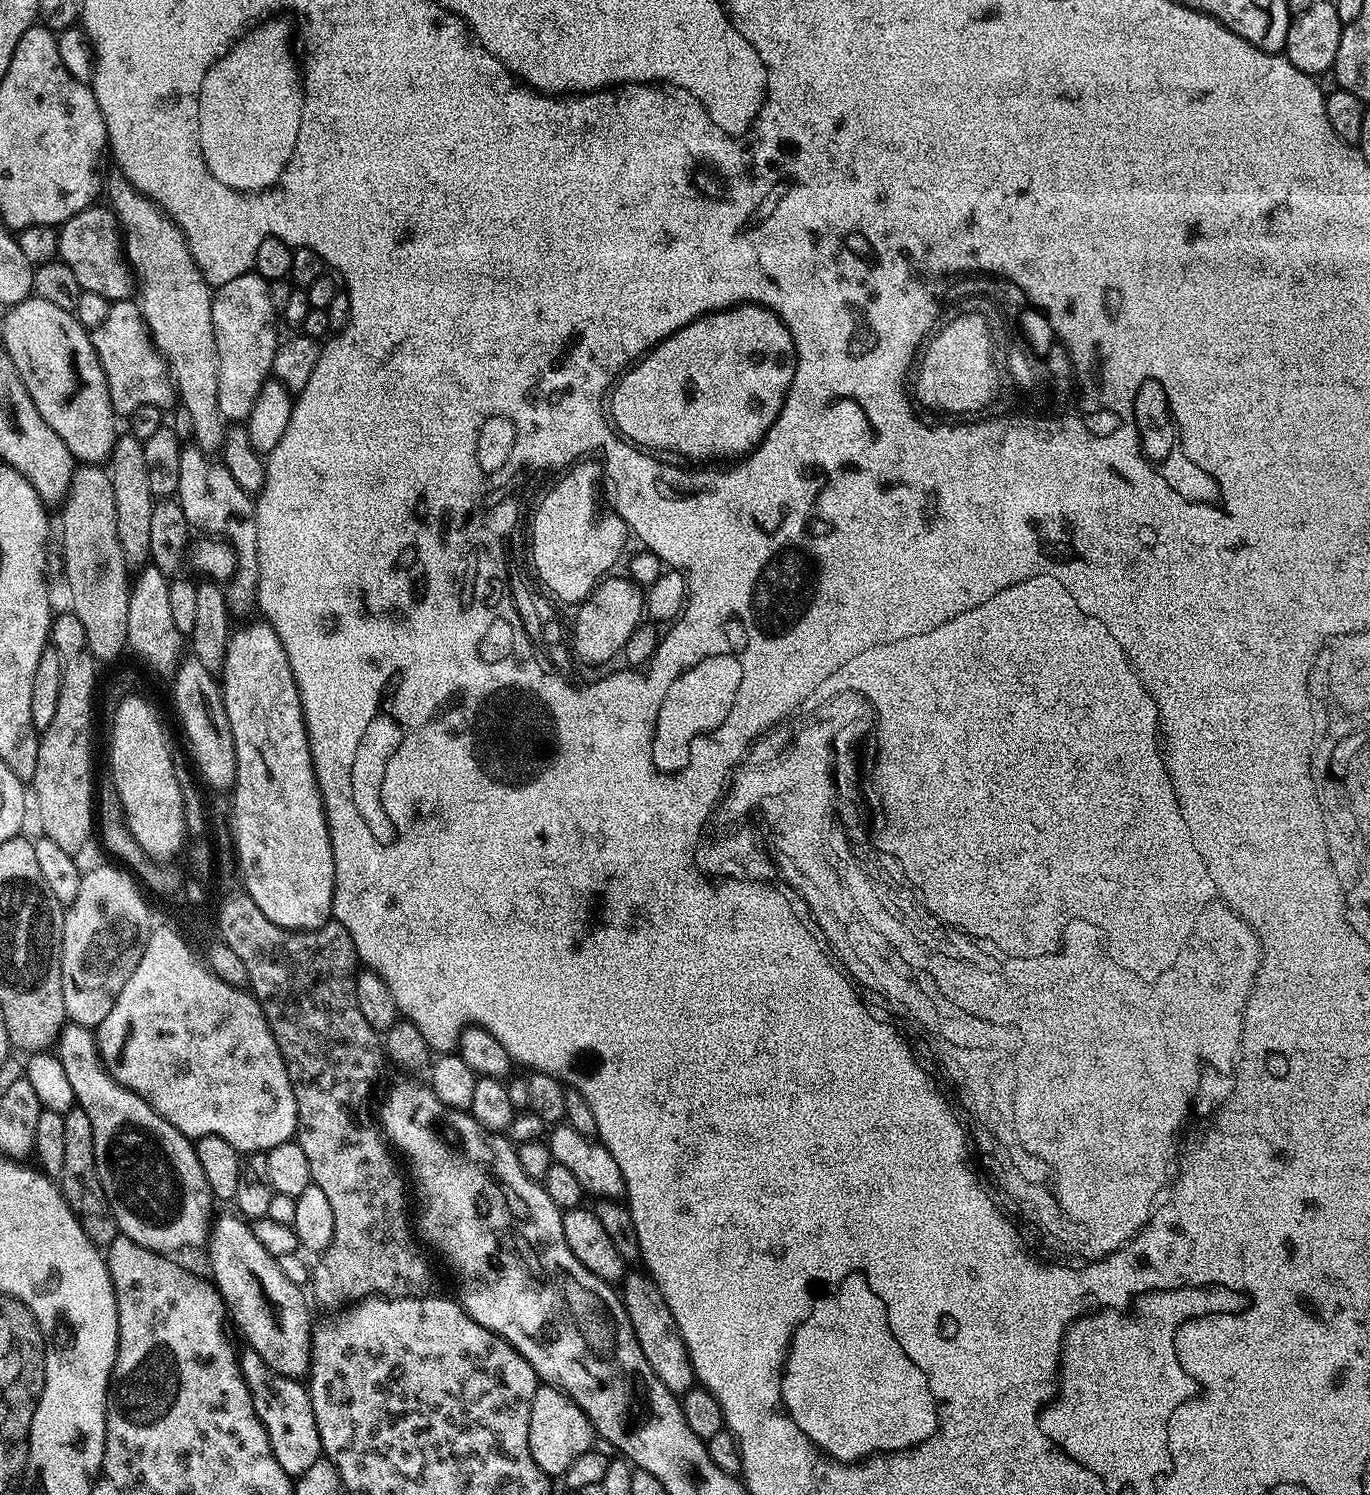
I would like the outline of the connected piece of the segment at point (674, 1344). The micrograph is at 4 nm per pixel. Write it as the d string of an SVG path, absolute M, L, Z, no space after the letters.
M629 1271L622 1281L624 1309L630 1318L634 1338L638 1338L638 1346L642 1346L642 1354L646 1354L646 1362L650 1362L650 1370L654 1370L658 1382L662 1382L662 1386L666 1386L666 1390L671 1392L686 1393L694 1387L697 1379L690 1362L690 1354L686 1350L686 1342L678 1330L678 1322L674 1322L670 1306L666 1306L651 1277L634 1272L636 1271Z

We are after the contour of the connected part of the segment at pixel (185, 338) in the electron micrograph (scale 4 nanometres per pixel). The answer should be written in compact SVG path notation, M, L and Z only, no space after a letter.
M120 178L117 179L117 181L117 184L112 184L109 188L107 185L106 196L108 192L109 198L112 199L112 201L110 201L110 207L112 211L115 212L119 227L122 229L124 235L122 243L124 245L126 259L134 273L135 279L138 281L138 296L140 292L138 303L140 312L144 316L144 323L147 324L148 331L152 333L152 340L155 341L156 347L159 348L161 355L168 361L169 371L171 377L174 379L174 387L178 393L179 403L186 410L190 410L191 419L194 425L193 441L195 447L201 448L208 457L215 457L224 446L226 421L224 415L218 410L218 346L216 345L216 339L214 338L214 322L212 321L213 289L202 278L202 274L198 270L198 266L190 254L188 243L185 242L184 235L180 232L180 227L174 223L174 221L168 219L168 217L148 199L148 197L143 196L140 192L135 192L133 188L128 185L127 180Z

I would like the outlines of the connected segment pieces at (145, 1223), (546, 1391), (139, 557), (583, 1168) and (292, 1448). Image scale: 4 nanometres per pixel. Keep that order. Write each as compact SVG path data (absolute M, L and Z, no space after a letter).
M71 1022L65 1023L64 1028L60 1031L60 1039L55 1045L54 1052L59 1056L62 1066L66 1069L66 1078L69 1080L71 1088L74 1089L76 1104L86 1114L86 1118L90 1118L90 1126L94 1126L94 1162L98 1170L98 1182L102 1182L102 1190L106 1194L106 1202L116 1219L117 1229L123 1235L130 1237L138 1246L161 1254L176 1254L172 1252L180 1252L183 1248L200 1248L203 1244L205 1247L209 1243L210 1229L214 1224L214 1215L212 1216L214 1197L206 1182L206 1174L202 1174L202 1166L198 1162L198 1154L193 1141L182 1135L174 1126L170 1126L170 1122L166 1122L166 1118L159 1116L141 1096L134 1094L128 1088L123 1088L113 1076L108 1075L100 1058L100 1052L96 1049L96 1034L93 1029L83 1028Z
M537 1387L530 1410L530 1450L534 1462L549 1477L563 1477L576 1458L582 1458L592 1447L594 1433L588 1415L558 1388Z
M131 434L117 435L116 445L110 457L110 475L114 486L114 518L118 522L118 542L129 569L143 567L150 554L150 514L154 497L150 490L150 478L146 478L144 446Z
M561 1122L551 1129L547 1133L546 1143L519 1145L516 1148L516 1157L522 1170L534 1181L543 1181L546 1170L550 1170L550 1166L555 1161L566 1166L566 1170L571 1170L578 1177L578 1182L582 1182L582 1190L589 1197L597 1196L595 1198L597 1201L616 1202L619 1201L616 1200L619 1196L621 1199L625 1195L622 1170L618 1170L618 1162L614 1162L614 1154L610 1154L610 1150L606 1150L604 1144L578 1134L578 1130L571 1128L567 1122Z
M248 1350L245 1353L245 1356L243 1353L239 1357L240 1372L252 1395L252 1405L270 1438L278 1466L282 1466L285 1474L293 1478L306 1474L306 1470L310 1470L310 1466L322 1458L318 1422L314 1422L314 1406L307 1387L299 1379L270 1370L270 1366L266 1366L256 1352Z

